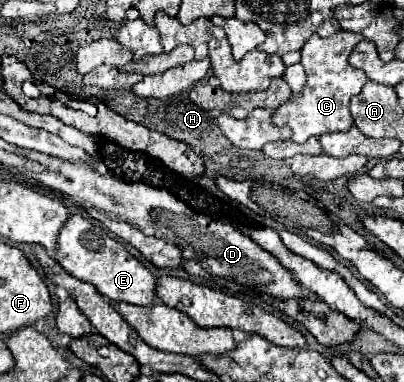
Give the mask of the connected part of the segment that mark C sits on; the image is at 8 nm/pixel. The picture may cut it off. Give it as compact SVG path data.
M336 32L328 38L310 36L310 40L302 48L302 66L306 70L304 90L284 102L272 116L276 126L288 126L292 130L292 142L306 142L310 136L322 136L328 132L346 132L354 120L350 116L350 98L360 92L366 84L364 72L356 70L348 62L348 54L362 40L356 32Z

